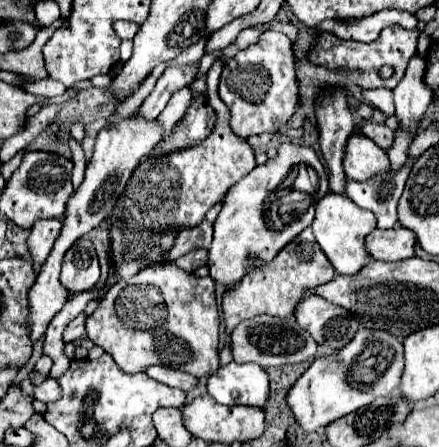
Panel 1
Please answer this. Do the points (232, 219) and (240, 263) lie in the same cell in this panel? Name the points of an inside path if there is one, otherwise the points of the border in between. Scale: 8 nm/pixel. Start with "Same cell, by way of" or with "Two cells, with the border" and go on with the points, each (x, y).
Same cell, by way of (242, 238)

